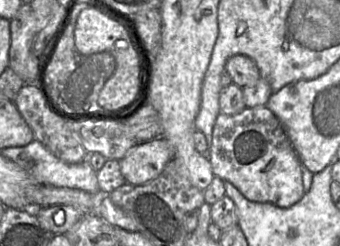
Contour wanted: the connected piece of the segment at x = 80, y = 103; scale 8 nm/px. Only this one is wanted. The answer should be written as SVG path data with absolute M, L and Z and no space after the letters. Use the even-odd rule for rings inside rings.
M75 26L67 29L56 52L47 67L45 84L53 103L67 112L88 112L104 110L98 104L99 93L105 82L112 76L116 61L110 52L100 52L92 55L82 55L74 42Z

